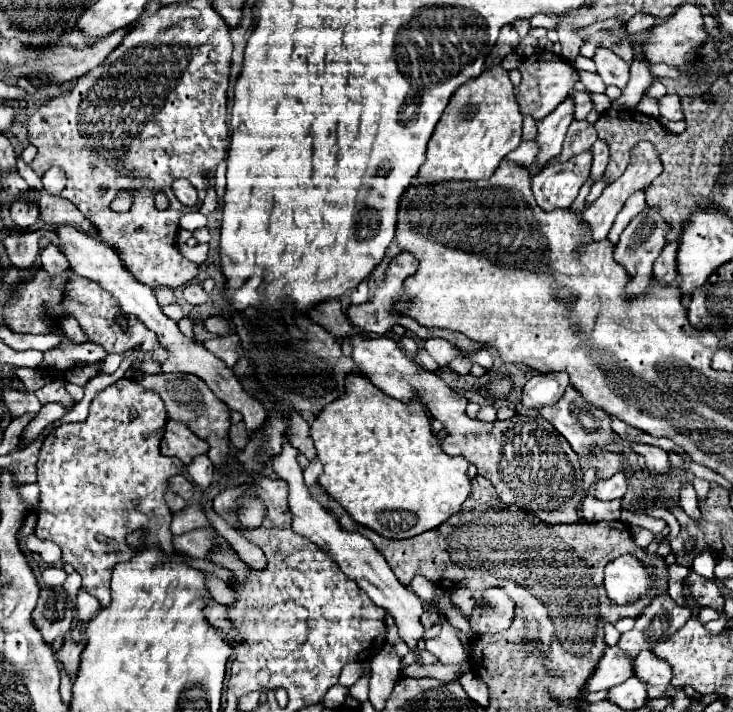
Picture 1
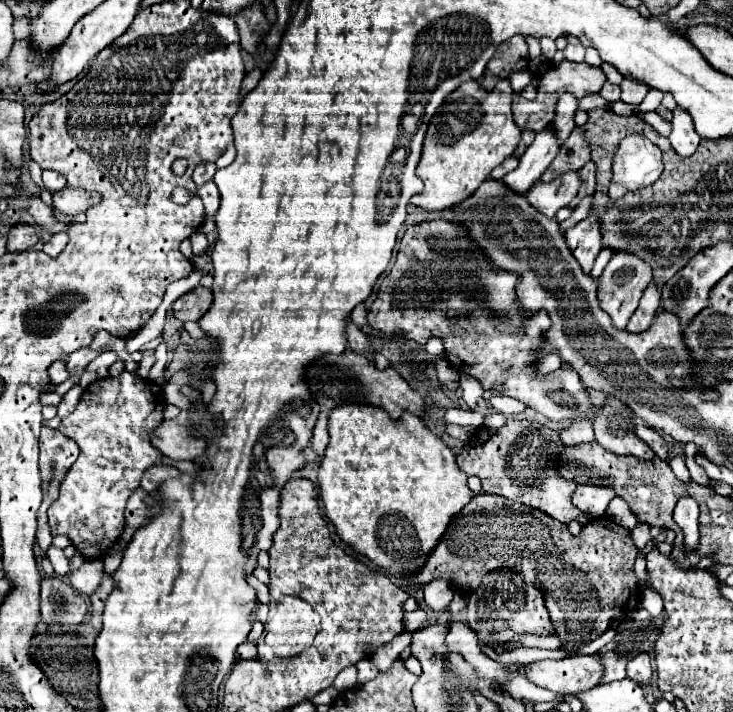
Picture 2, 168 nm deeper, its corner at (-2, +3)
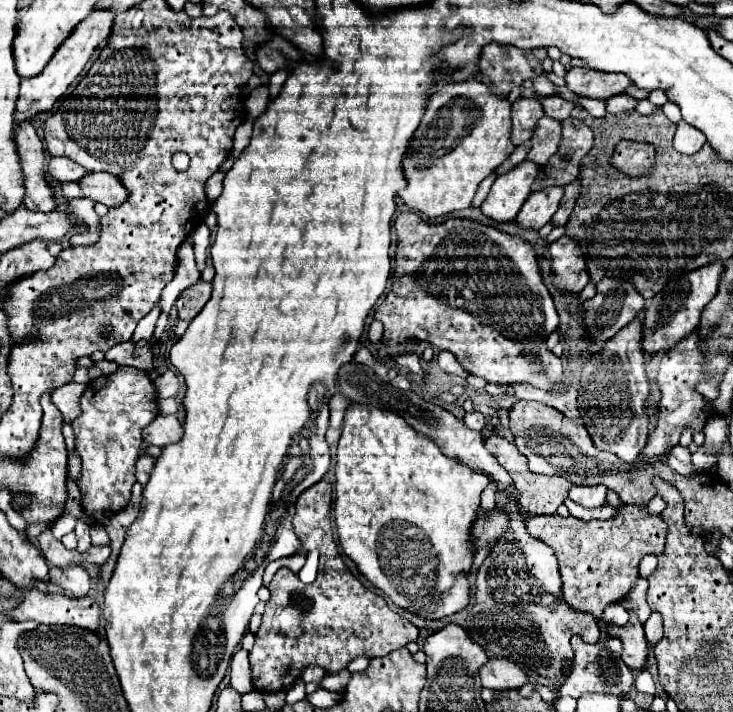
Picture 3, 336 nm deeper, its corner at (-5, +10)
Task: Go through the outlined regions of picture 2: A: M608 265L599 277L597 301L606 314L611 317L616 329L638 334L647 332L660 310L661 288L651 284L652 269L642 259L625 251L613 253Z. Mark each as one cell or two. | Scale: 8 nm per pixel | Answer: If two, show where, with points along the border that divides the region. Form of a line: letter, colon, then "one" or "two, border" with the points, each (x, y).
A: two, border (651, 284), (643, 291), (635, 310), (624, 326), (625, 329)

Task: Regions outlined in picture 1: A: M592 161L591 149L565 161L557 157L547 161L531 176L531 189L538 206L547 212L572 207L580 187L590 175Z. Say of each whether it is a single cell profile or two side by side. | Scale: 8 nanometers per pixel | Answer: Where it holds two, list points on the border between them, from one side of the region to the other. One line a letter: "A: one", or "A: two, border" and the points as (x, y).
A: one

